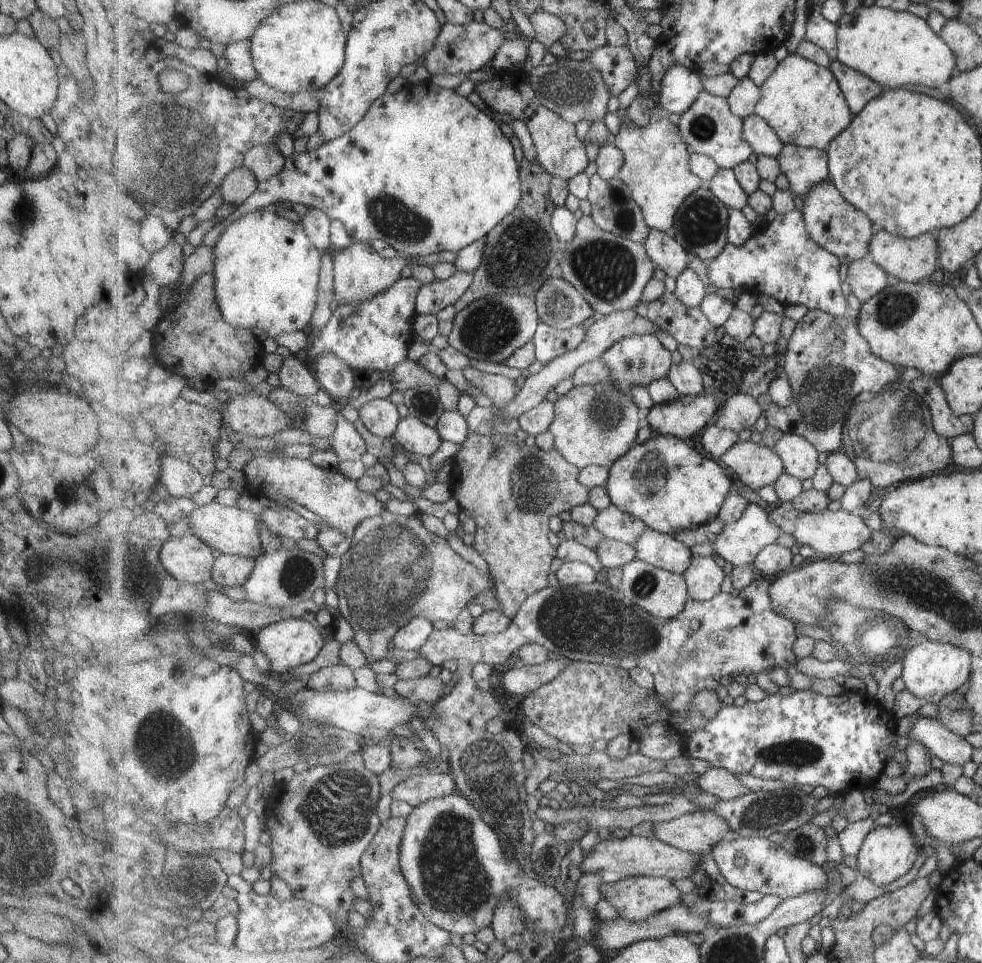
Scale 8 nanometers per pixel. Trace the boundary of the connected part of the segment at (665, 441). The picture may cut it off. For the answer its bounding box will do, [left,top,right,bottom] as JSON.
[605,434,734,536]

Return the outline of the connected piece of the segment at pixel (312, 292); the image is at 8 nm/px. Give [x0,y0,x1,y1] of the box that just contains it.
[214,209,323,337]

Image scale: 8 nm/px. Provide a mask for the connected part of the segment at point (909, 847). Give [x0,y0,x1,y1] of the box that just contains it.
[856,822,921,886]

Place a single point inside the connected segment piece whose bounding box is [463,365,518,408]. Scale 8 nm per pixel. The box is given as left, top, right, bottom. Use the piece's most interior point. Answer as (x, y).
(502, 390)

